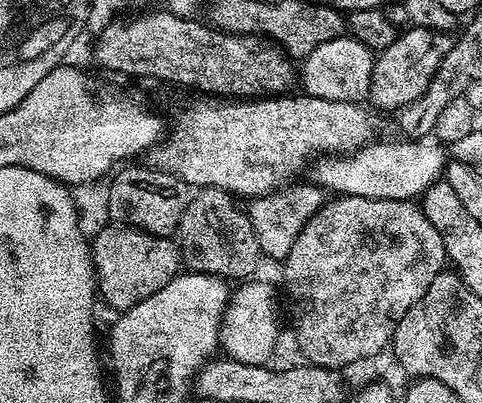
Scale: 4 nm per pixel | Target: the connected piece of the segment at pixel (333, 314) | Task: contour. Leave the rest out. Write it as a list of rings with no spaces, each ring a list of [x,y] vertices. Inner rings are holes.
[[[338,196],[333,201],[328,200],[321,206],[320,210],[310,218],[304,229],[295,239],[288,255],[283,260],[283,277],[290,295],[291,317],[293,319],[293,331],[295,339],[300,346],[299,349],[310,364],[321,367],[345,369],[351,363],[357,363],[363,359],[369,359],[381,352],[392,342],[394,329],[398,321],[406,315],[411,305],[421,300],[423,293],[430,288],[434,281],[447,265],[448,255],[445,251],[445,242],[442,239],[441,231],[435,229],[434,225],[427,219],[424,211],[412,200],[405,199],[377,199],[349,196]]]

